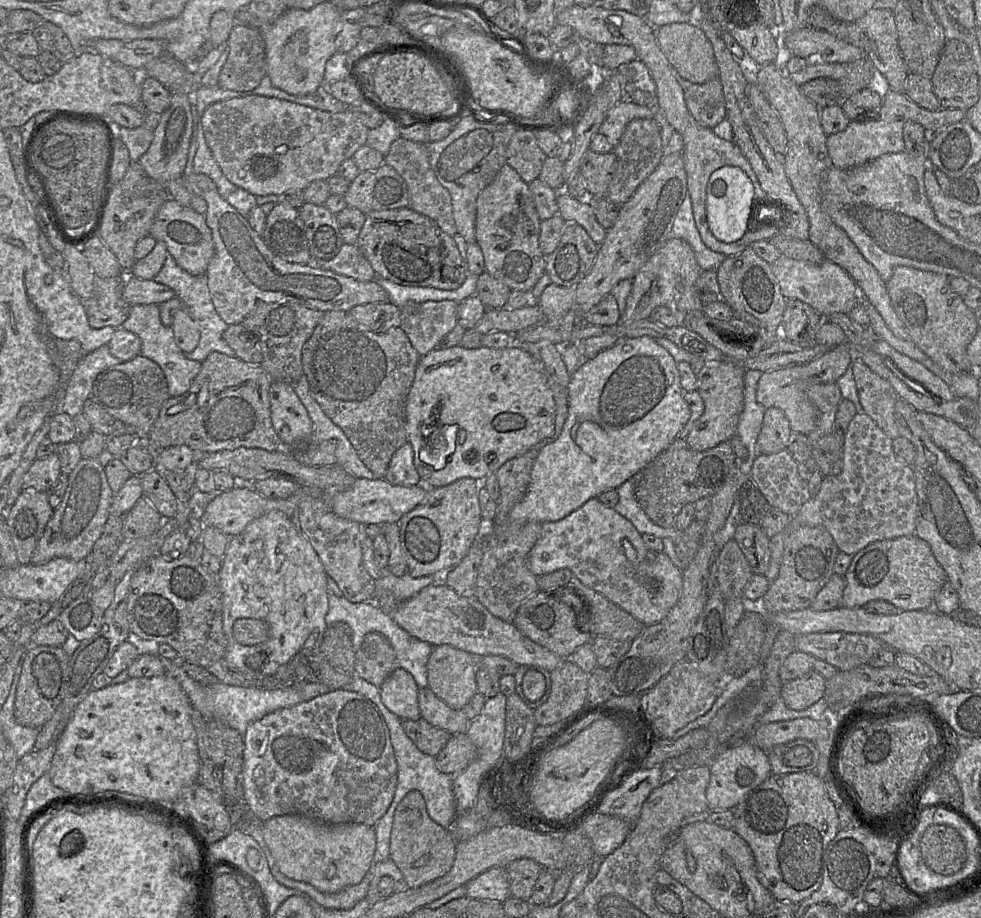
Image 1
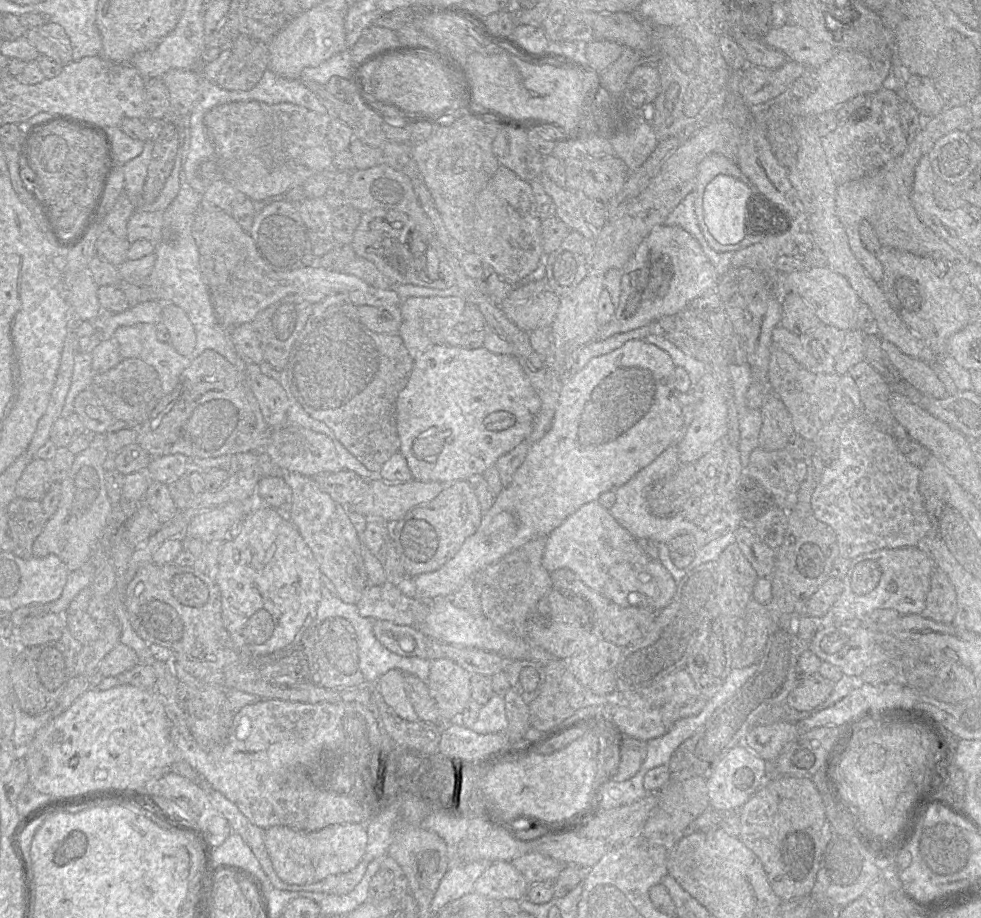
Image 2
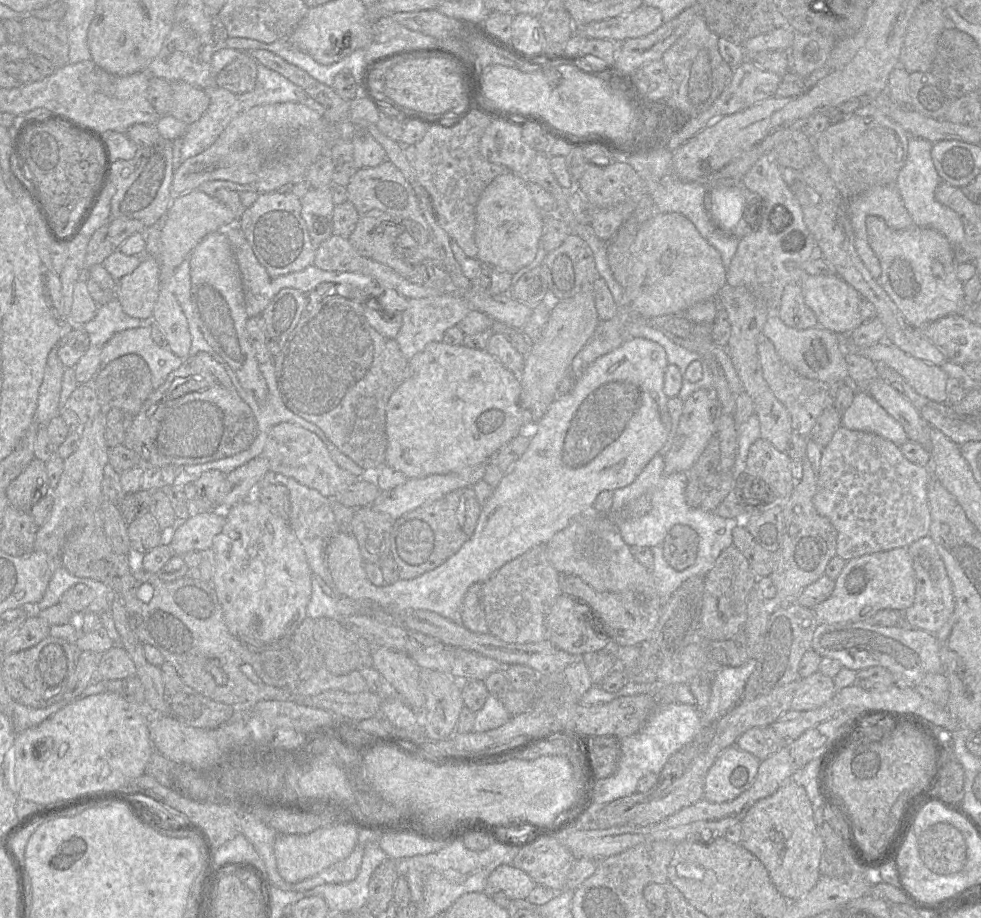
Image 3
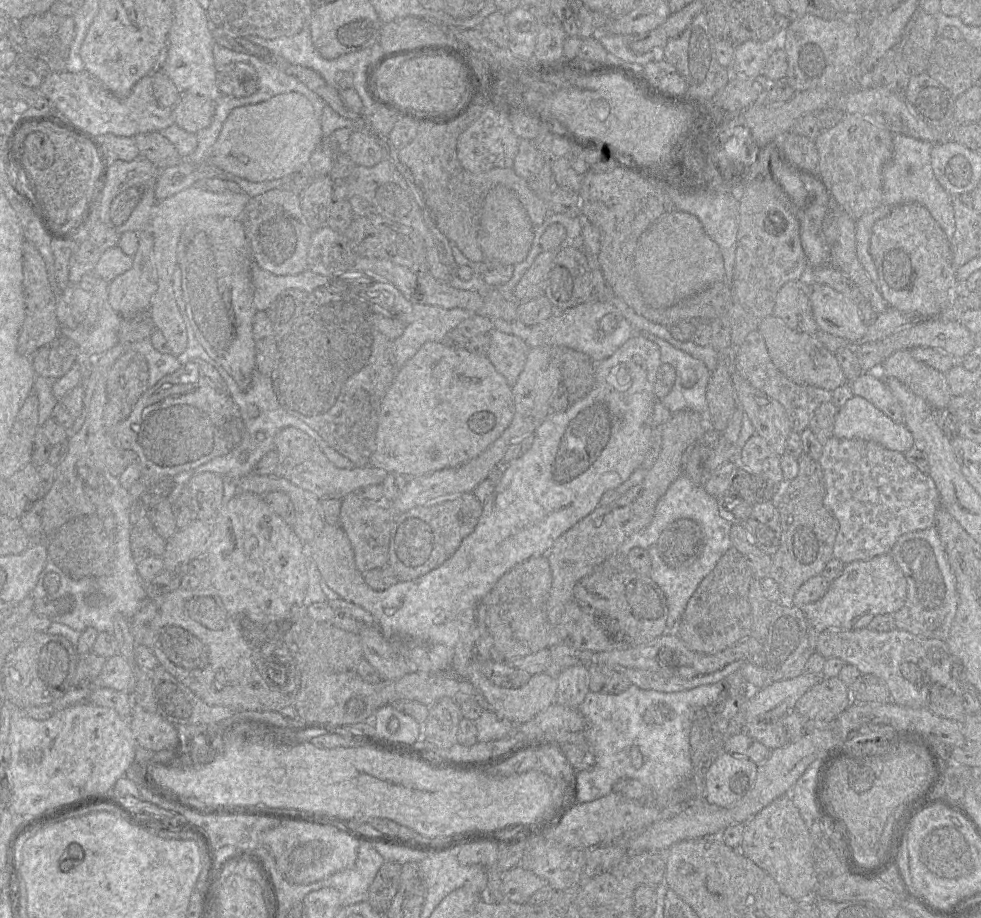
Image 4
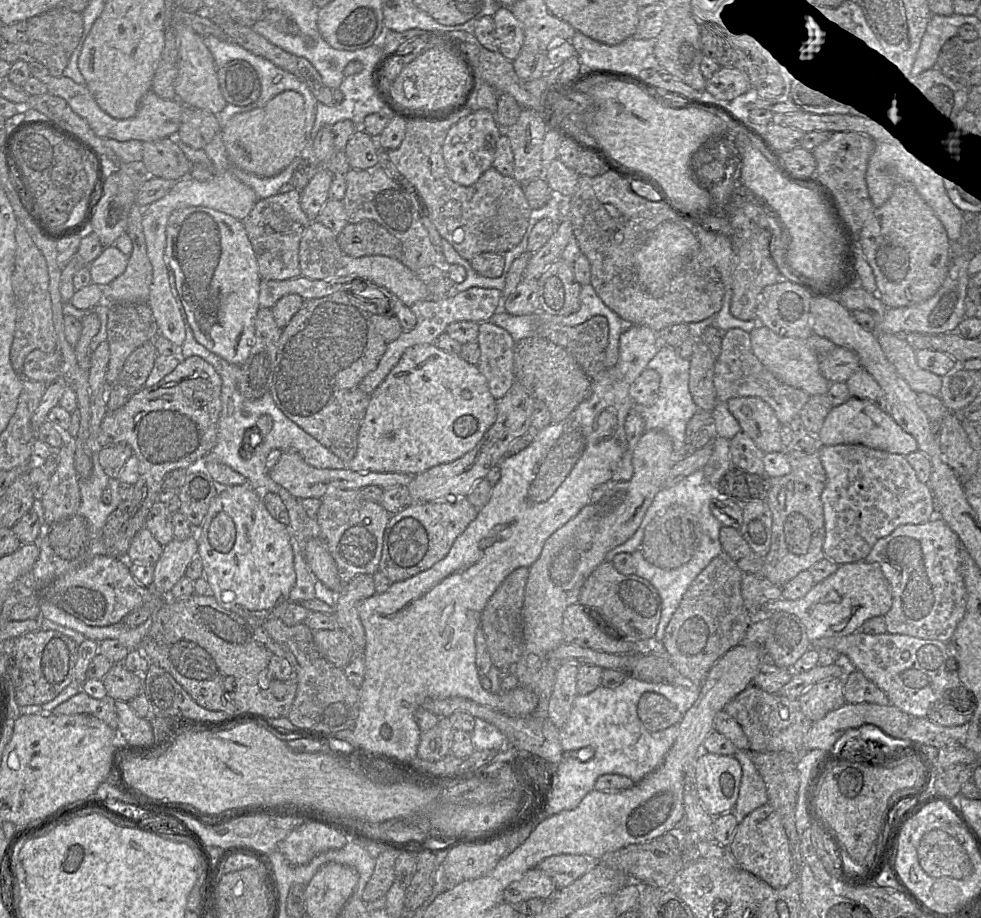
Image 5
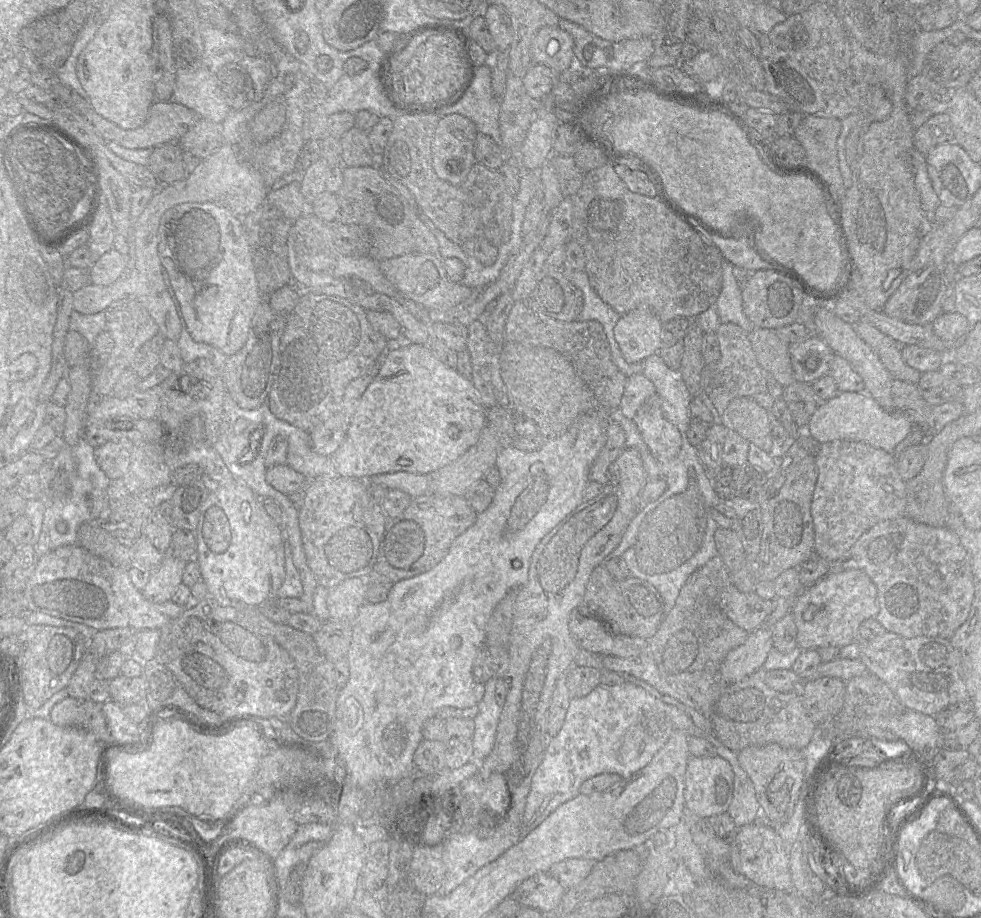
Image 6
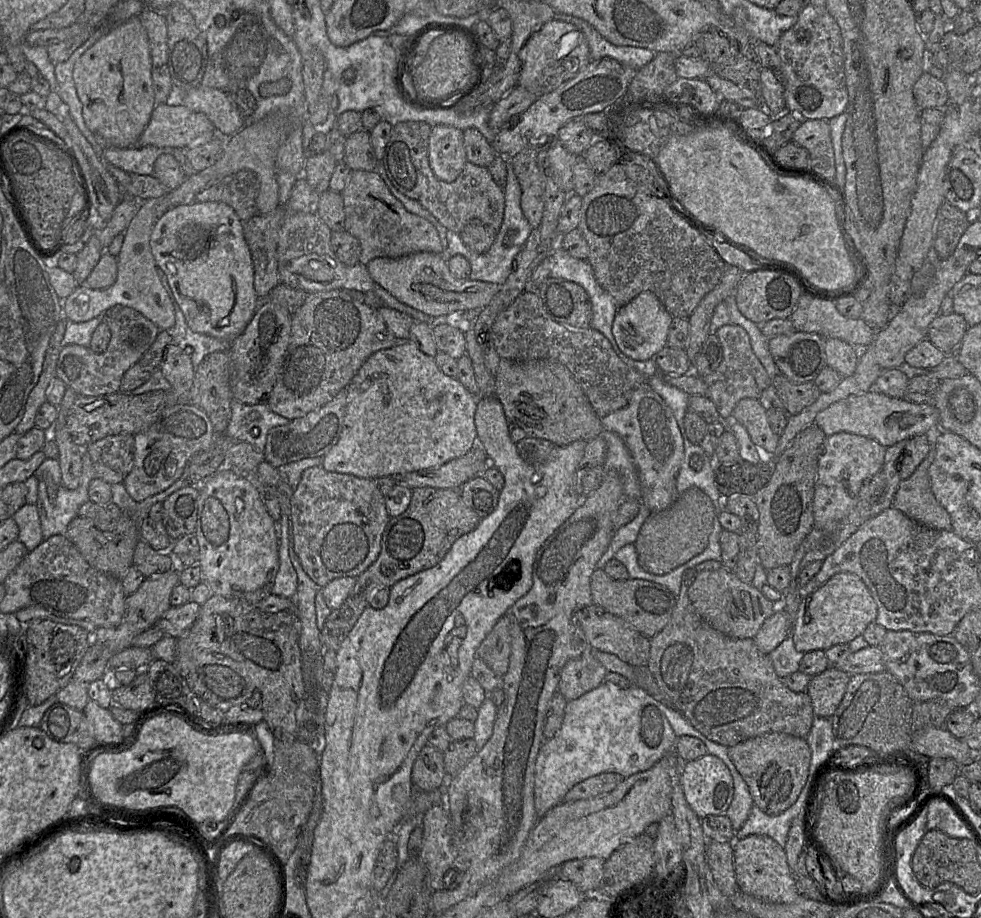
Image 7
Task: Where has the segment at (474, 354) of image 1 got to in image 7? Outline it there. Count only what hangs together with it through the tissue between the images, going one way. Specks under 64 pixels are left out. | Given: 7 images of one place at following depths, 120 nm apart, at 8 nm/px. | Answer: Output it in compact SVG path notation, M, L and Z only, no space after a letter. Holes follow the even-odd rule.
M411 341L379 350L368 357L347 386L347 405L342 431L337 443L323 456L322 467L328 472L348 474L364 479L401 477L409 472L437 468L452 459L465 455L477 445L474 416L478 398L470 393L456 377L445 375L437 366L435 357L423 353Z

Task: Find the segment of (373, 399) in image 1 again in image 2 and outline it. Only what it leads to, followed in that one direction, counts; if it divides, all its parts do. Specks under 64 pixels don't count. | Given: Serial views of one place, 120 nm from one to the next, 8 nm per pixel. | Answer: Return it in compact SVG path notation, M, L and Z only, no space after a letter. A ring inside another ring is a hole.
M331 295L324 300L313 304L313 309L299 338L295 342L288 363L283 371L288 376L290 390L307 414L312 418L325 423L334 433L337 440L368 470L379 472L383 464L396 452L399 451L400 439L396 425L396 400L399 393L406 386L413 368L414 359L410 356L402 338L398 333L376 333L362 323L358 315L357 306L344 301L343 295Z

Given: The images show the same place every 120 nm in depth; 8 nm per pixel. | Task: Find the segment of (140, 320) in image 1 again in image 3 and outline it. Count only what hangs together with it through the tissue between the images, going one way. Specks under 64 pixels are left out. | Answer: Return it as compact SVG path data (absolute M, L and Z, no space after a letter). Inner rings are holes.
M151 326L124 330L112 336L102 347L101 364L102 366L106 366L110 362L127 354L136 354L144 359L149 366L154 389L159 388L166 381L169 374L177 370L183 363L183 359L176 356L169 348L163 349L153 341L151 337Z

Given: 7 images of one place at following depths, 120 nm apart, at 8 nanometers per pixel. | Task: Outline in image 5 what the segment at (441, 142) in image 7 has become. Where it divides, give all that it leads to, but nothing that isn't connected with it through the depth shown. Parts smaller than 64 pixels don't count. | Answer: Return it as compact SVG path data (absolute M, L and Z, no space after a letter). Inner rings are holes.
M487 109L472 111L449 129L442 147L443 158L451 179L463 186L474 184L492 167L496 144L502 135L493 112Z

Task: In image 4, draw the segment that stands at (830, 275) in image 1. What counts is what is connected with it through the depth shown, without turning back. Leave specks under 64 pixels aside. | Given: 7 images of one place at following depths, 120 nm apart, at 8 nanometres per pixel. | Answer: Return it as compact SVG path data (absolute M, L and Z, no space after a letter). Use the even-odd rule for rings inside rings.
M812 284L812 312L820 331L857 343L868 326L860 316L858 304L825 284Z

